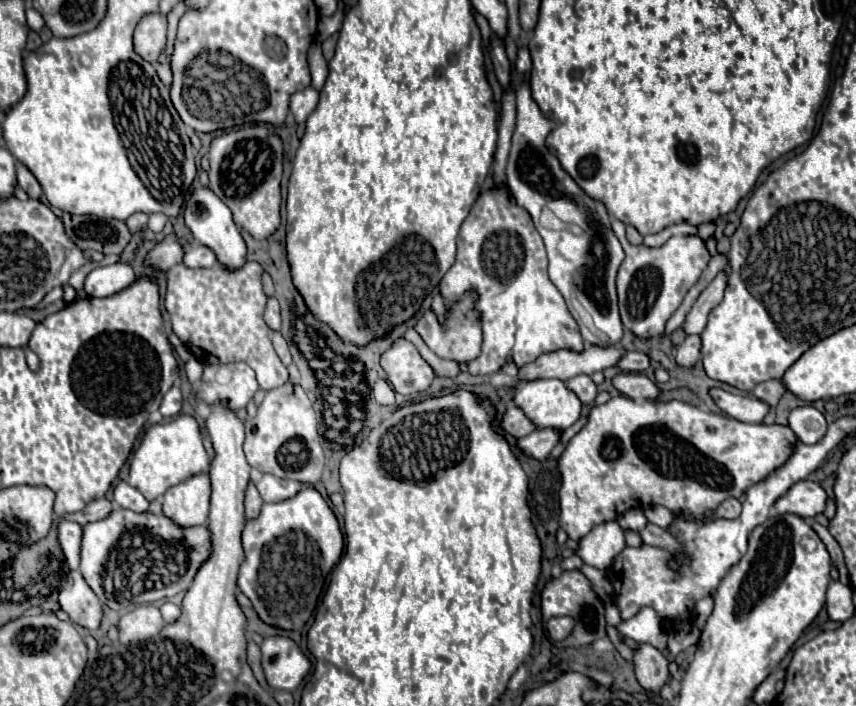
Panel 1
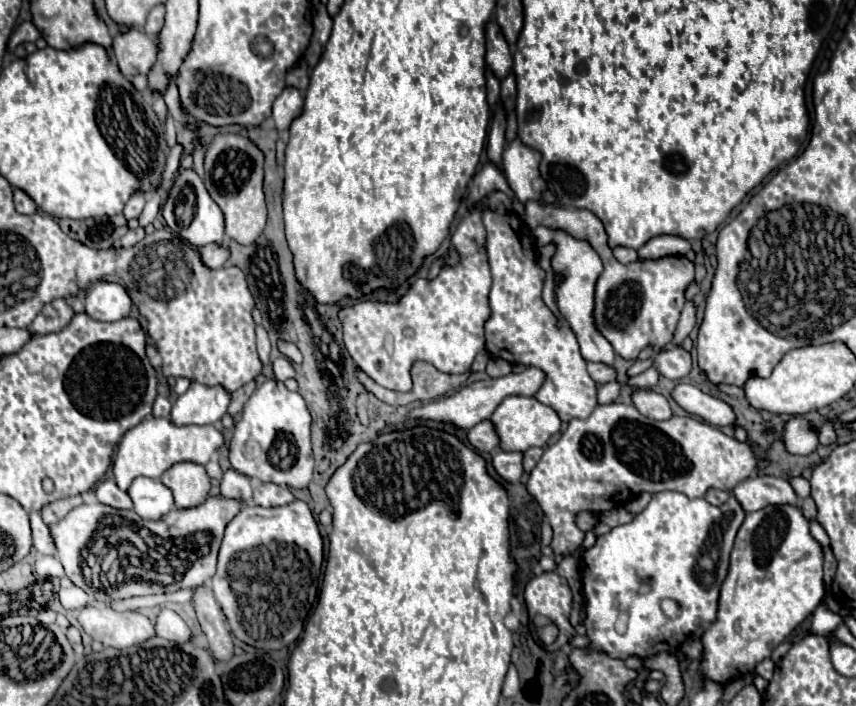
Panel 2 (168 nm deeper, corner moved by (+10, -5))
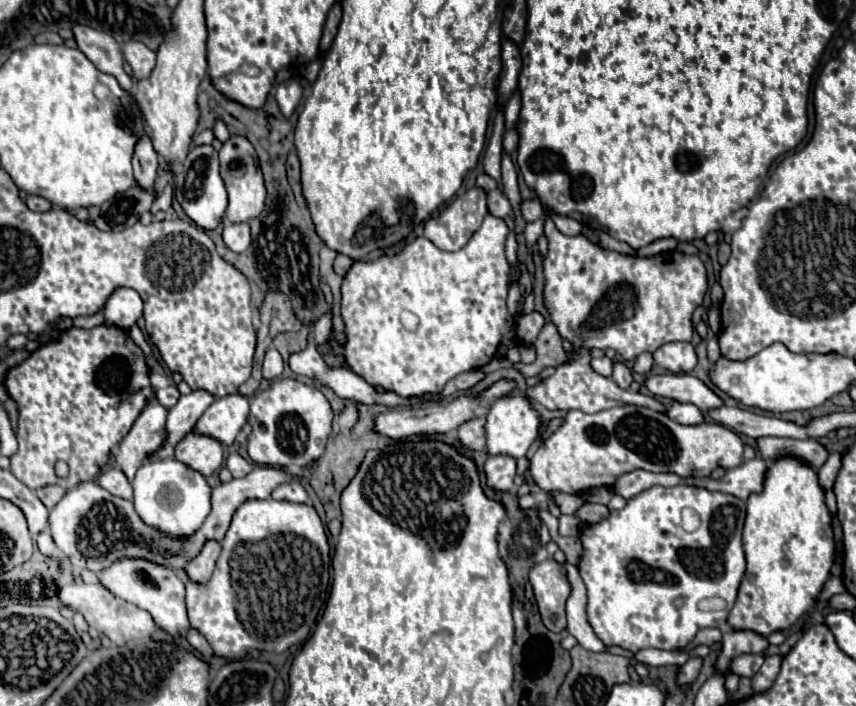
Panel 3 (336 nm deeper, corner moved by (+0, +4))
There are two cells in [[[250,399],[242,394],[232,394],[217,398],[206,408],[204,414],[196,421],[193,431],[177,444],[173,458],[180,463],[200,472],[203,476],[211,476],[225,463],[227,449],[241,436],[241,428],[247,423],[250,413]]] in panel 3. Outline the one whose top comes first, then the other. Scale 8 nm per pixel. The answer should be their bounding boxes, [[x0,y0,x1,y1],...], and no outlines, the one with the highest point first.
[[193,393,250,449],[173,431,226,477]]

